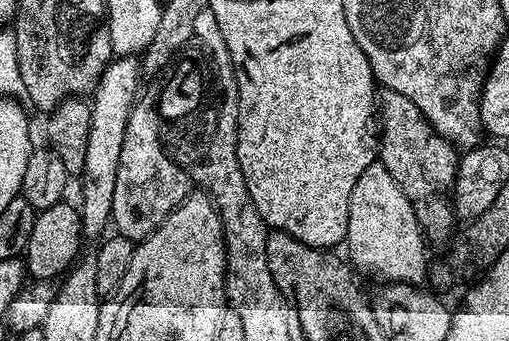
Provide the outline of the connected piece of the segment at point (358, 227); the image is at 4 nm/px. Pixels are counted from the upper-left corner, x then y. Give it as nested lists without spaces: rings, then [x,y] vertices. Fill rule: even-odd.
[[[382,163],[371,165],[359,176],[353,187],[353,195],[349,195],[349,207],[347,211],[347,234],[345,246],[351,261],[363,273],[372,273],[375,277],[384,277],[387,283],[411,283],[415,276],[423,269],[423,245],[425,239],[421,234],[418,224],[415,222],[415,213],[411,210],[411,204],[405,199],[403,192],[397,187],[395,181]]]

